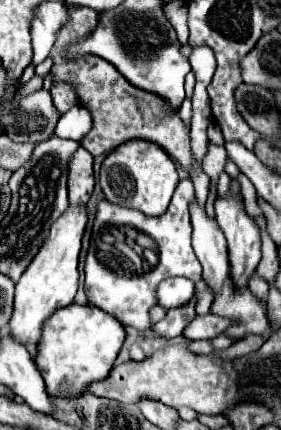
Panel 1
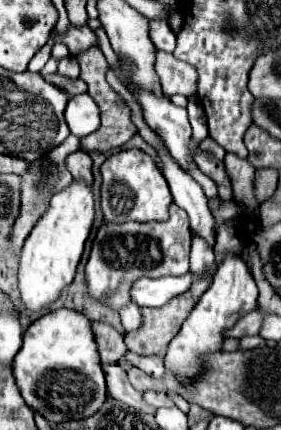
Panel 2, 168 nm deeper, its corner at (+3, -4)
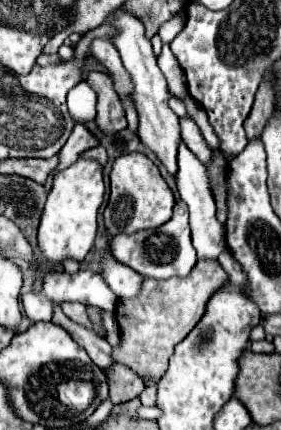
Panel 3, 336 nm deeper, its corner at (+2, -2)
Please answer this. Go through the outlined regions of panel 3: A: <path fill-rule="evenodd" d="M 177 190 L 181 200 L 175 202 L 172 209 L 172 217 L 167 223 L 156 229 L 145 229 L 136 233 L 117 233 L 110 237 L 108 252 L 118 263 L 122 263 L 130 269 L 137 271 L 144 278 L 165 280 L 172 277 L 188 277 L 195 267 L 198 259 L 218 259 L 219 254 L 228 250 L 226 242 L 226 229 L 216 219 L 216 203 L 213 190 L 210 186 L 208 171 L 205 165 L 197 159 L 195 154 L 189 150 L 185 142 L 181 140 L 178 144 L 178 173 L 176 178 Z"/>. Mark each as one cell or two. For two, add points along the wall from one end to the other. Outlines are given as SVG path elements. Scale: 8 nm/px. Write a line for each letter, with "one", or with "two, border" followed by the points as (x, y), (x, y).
A: two, border (181, 199), (187, 207), (189, 235), (195, 255), (198, 258)

